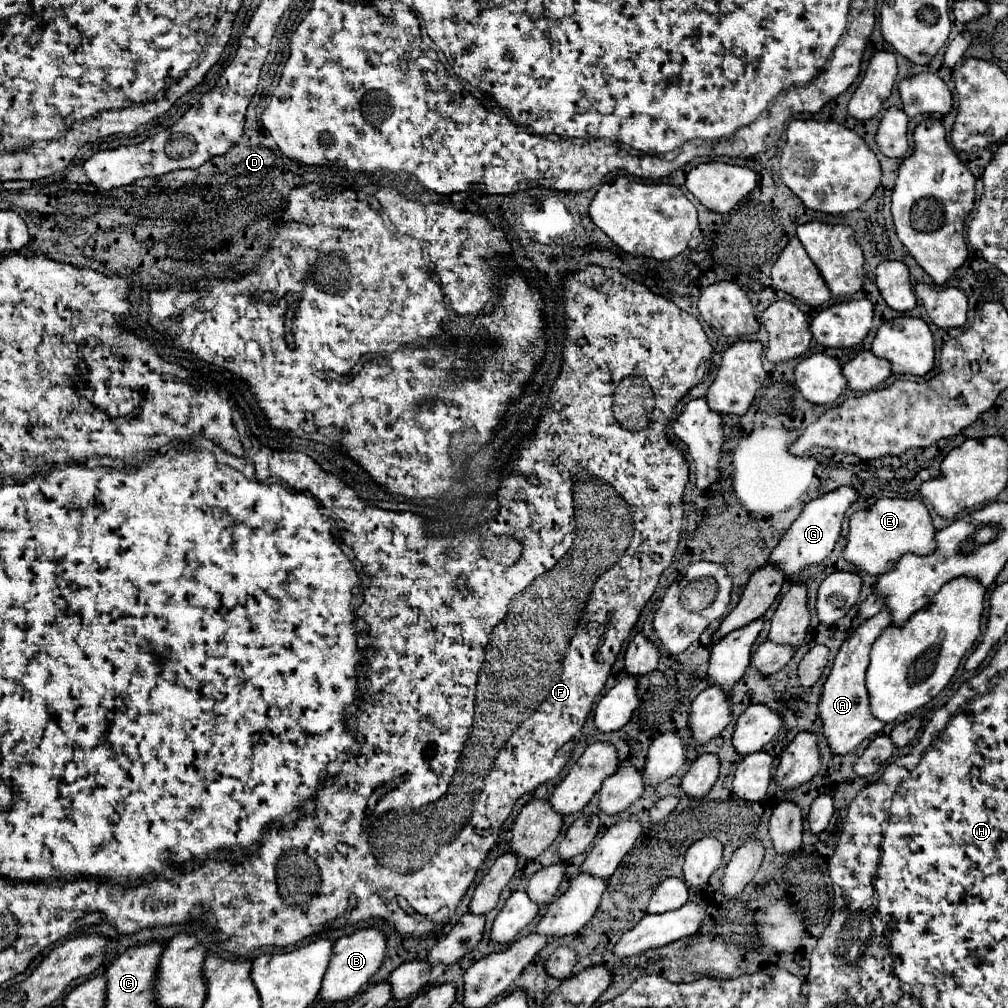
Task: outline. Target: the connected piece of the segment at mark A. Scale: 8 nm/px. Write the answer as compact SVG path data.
M887 607L881 609L877 617L871 617L863 625L859 625L841 645L839 653L835 655L831 673L823 685L823 693L819 697L819 719L821 719L821 733L827 739L831 751L835 755L845 755L849 751L855 751L855 747L867 739L869 735L875 735L883 729L883 723L871 715L869 709L869 697L865 689L865 671L869 665L869 651L875 643L875 639L883 633L887 627L887 621L891 621Z

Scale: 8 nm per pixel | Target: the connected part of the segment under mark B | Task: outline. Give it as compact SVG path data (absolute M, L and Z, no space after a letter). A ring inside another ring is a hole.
M359 929L353 935L341 937L333 945L333 955L327 973L323 977L319 999L325 1003L353 999L361 991L361 987L377 973L383 957L385 957L385 937L377 929Z

